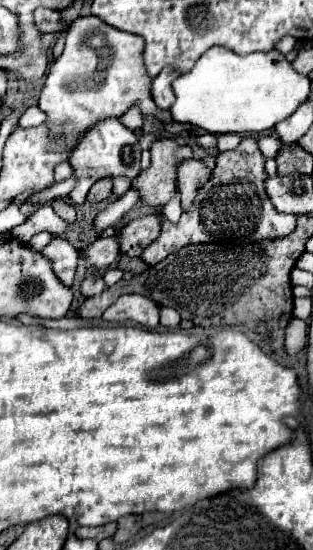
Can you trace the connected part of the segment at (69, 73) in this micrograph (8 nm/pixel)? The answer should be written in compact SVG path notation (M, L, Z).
M82 16L66 32L62 56L52 64L46 84L38 96L38 108L46 114L46 128L54 140L54 152L70 154L80 138L106 118L120 118L138 106L140 114L164 122L173 121L168 110L160 110L152 100L152 78L144 68L144 38L120 32L96 16Z

